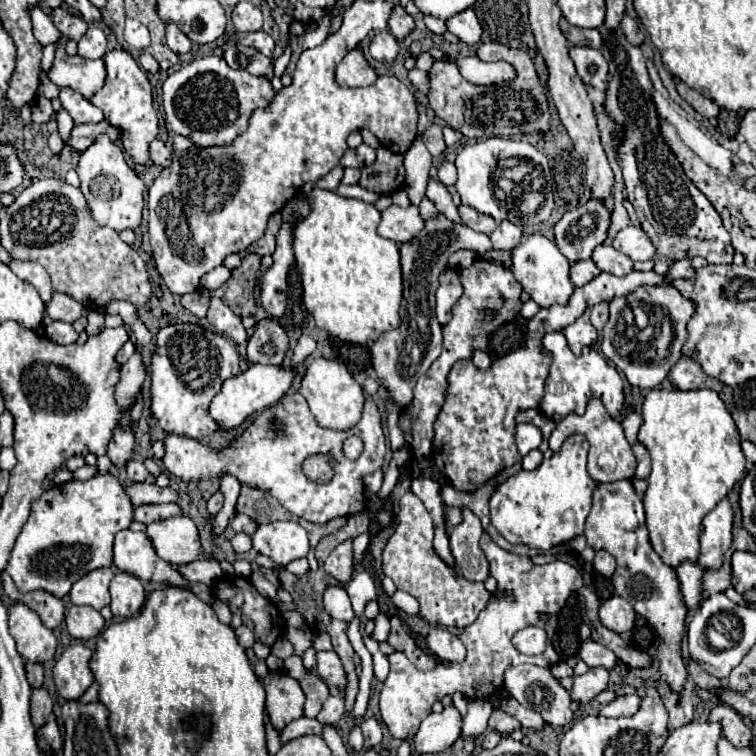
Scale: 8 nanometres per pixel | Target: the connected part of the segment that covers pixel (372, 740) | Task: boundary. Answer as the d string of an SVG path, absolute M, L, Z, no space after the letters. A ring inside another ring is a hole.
M365 717L361 721L361 731L363 731L363 737L365 737L365 747L371 749L371 747L377 747L383 739L383 731L381 731L381 725L373 719L373 717Z

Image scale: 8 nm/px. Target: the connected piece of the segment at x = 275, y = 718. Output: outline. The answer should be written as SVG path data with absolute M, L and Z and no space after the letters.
M271 671L263 679L263 687L267 693L267 713L277 731L303 717L305 695L293 677L289 677L285 671Z

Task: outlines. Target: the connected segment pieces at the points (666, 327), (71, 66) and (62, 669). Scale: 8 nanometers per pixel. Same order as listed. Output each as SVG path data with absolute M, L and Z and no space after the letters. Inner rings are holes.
M679 259L669 265L669 271L663 275L663 283L653 287L639 287L625 297L613 297L609 301L609 321L601 331L601 351L607 359L615 363L619 371L625 373L627 381L639 389L655 389L659 387L671 367L681 359L681 347L687 341L687 321L695 313L695 301L683 297L679 289L673 285L675 279L695 279L695 269L691 267L691 259ZM631 305L645 305L645 313L649 317L649 325L645 329L637 329L633 323Z
M59 45L55 53L55 63L49 71L49 79L57 87L71 87L83 97L91 99L105 83L105 63L103 59L83 59L79 55L71 57L65 53L65 47Z
M77 643L63 651L53 667L53 679L57 685L57 693L63 699L79 699L87 687L93 683L93 673L89 661L93 651L85 645Z

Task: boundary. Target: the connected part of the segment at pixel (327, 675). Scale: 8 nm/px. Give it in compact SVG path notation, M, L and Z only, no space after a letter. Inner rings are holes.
M317 651L317 675L325 679L327 685L335 685L343 689L345 685L345 671L335 651Z

